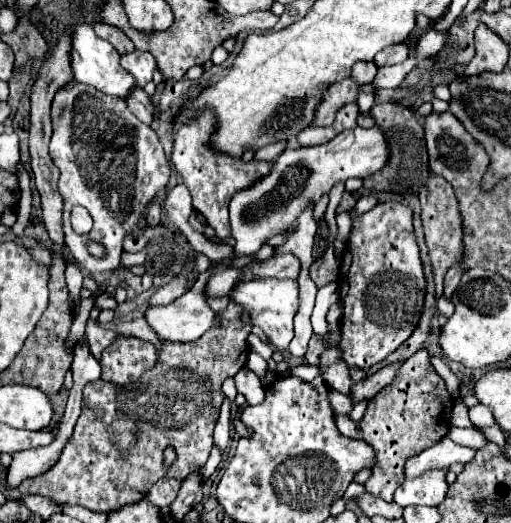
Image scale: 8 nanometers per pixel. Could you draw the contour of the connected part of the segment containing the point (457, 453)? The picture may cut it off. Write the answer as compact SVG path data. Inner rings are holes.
M443 437L439 443L435 443L433 447L425 449L423 453L411 457L405 463L405 477L413 479L417 475L421 475L427 469L435 469L435 467L449 467L453 463L469 463L475 457L475 449L469 447L461 447L457 443L453 443L449 437Z

